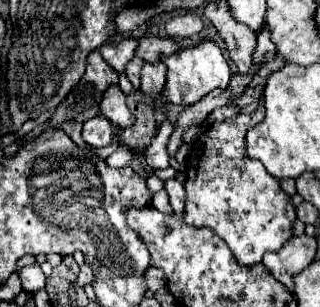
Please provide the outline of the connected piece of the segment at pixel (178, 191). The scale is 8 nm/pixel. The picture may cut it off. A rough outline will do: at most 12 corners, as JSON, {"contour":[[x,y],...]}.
{"contour":[[178,178],[164,182],[176,216],[182,216],[186,190]]}

